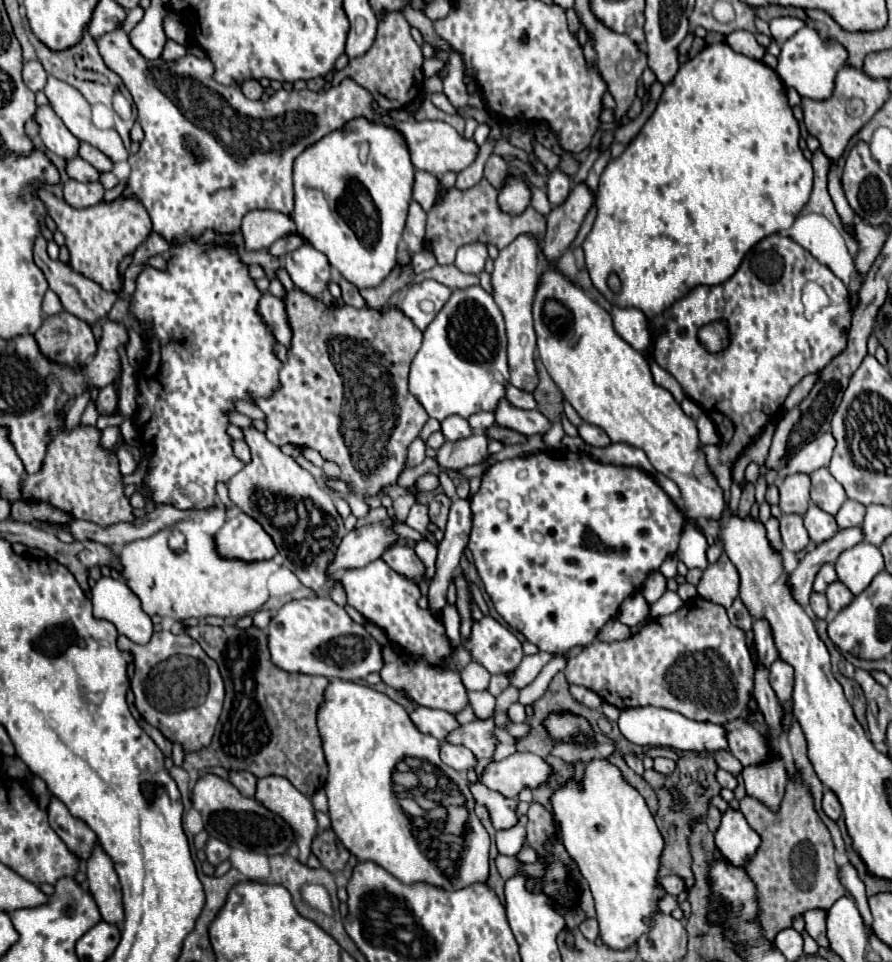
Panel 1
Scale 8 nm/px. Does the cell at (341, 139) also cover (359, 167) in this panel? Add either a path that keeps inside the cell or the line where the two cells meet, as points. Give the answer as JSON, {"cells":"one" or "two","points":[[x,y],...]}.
{"cells":"one","points":[[343,157]]}

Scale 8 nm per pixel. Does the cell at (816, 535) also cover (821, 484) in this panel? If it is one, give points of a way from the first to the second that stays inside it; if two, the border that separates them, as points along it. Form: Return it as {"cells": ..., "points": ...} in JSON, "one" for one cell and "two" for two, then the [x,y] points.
{"cells":"two","points":[[811,503],[814,503],[816,506],[818,506],[818,508],[824,510],[824,512],[827,512],[831,515],[835,515]]}

